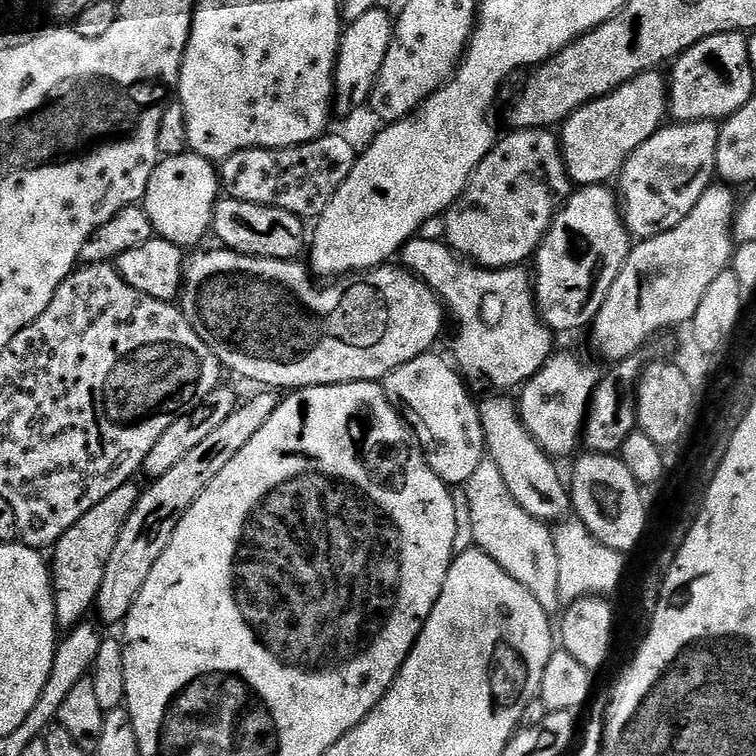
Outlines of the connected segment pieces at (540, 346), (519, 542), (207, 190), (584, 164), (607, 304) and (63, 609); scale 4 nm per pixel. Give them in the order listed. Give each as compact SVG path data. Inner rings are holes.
M413 238L400 249L398 260L407 271L417 276L426 287L431 288L444 305L447 323L452 328L452 356L455 367L465 381L488 383L492 390L519 389L554 355L552 329L544 325L536 310L534 280L524 266L514 268L482 268L457 254L447 243L436 240Z
M485 458L474 470L474 474L466 485L468 491L468 520L472 523L472 536L475 547L479 548L514 582L519 582L534 594L534 602L542 606L545 612L555 613L555 608L561 607L560 595L558 594L558 553L554 550L554 538L552 528L547 523L522 510L518 502L506 490L506 482L498 471L494 462Z
M185 154L163 158L157 163L150 178L150 186L146 186L142 206L150 218L153 233L159 239L169 240L182 249L192 250L204 235L209 235L212 215L221 196L217 165L201 156Z
M659 71L644 72L641 76L635 76L630 82L626 82L621 88L615 88L610 94L582 106L568 120L565 120L559 129L560 148L564 151L564 161L568 176L573 185L603 184L611 181L621 170L624 164L665 123L669 115L668 106L668 80L660 77Z
M723 182L713 183L698 198L698 206L678 226L666 230L662 234L652 236L649 240L639 241L628 253L626 262L614 278L614 286L606 294L602 302L602 310L598 310L595 320L590 325L592 344L608 359L608 362L625 360L637 355L640 347L647 345L653 338L659 337L663 328L672 328L675 324L687 325L698 310L706 290L718 274L729 271L734 251L732 239L732 219L736 216L738 196L733 189Z
M129 482L118 486L114 494L102 498L94 510L82 514L66 534L54 545L50 552L50 571L52 574L52 597L56 607L56 622L61 629L67 630L75 624L85 623L87 612L91 613L96 606L98 590L102 590L102 578L106 578L106 562L114 554L118 534L126 526L126 518L140 501L141 485Z

